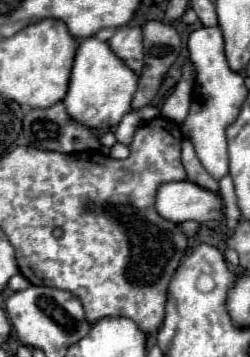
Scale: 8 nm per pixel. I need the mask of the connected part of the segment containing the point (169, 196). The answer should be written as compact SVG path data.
M170 182L160 186L156 196L156 210L162 218L176 224L186 220L206 222L224 214L224 200L210 190L196 186L194 182Z

